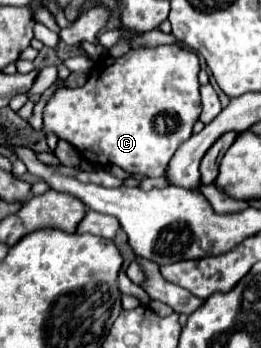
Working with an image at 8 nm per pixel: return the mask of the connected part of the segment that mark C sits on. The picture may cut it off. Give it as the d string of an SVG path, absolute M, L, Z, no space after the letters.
M178 44L158 46L158 48L134 48L120 58L104 58L94 64L90 76L84 86L100 86L100 88L60 88L44 108L44 124L40 130L18 128L18 138L24 138L26 144L34 144L46 138L50 132L58 136L58 140L66 140L72 144L86 162L94 166L110 166L116 164L122 170L130 170L138 176L160 178L178 150L182 142L192 136L192 126L200 116L200 84L198 84L200 62L198 54L186 50Z

